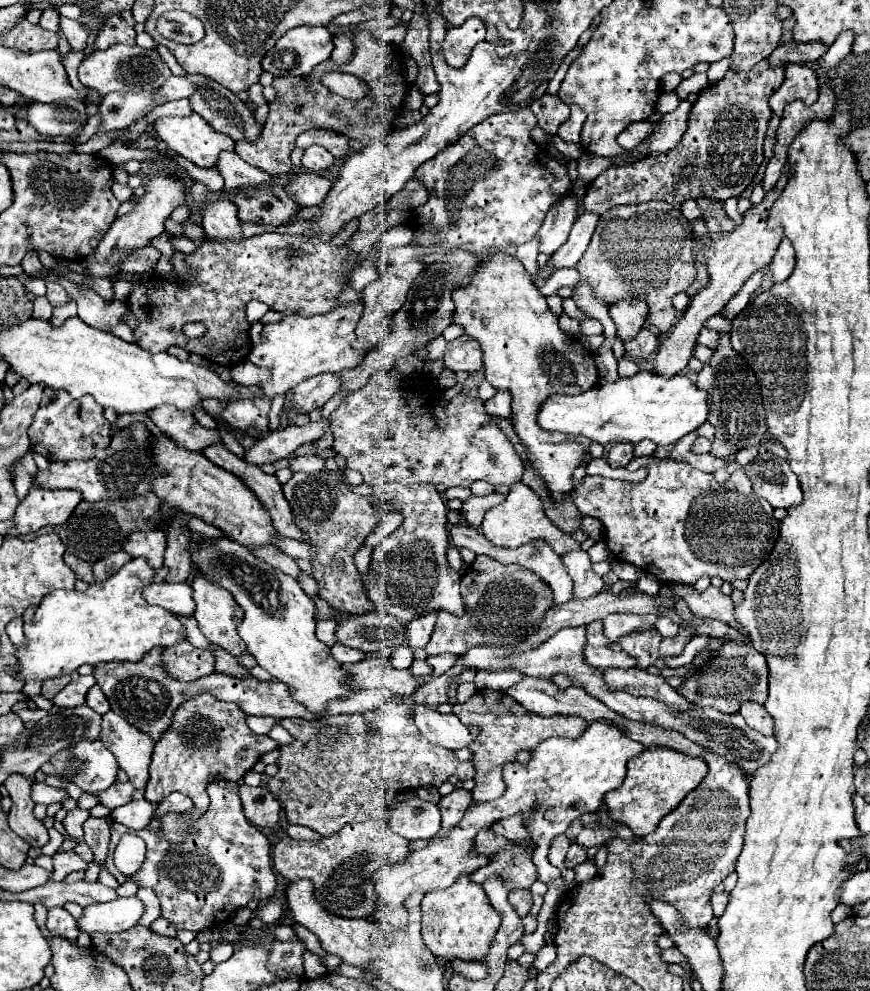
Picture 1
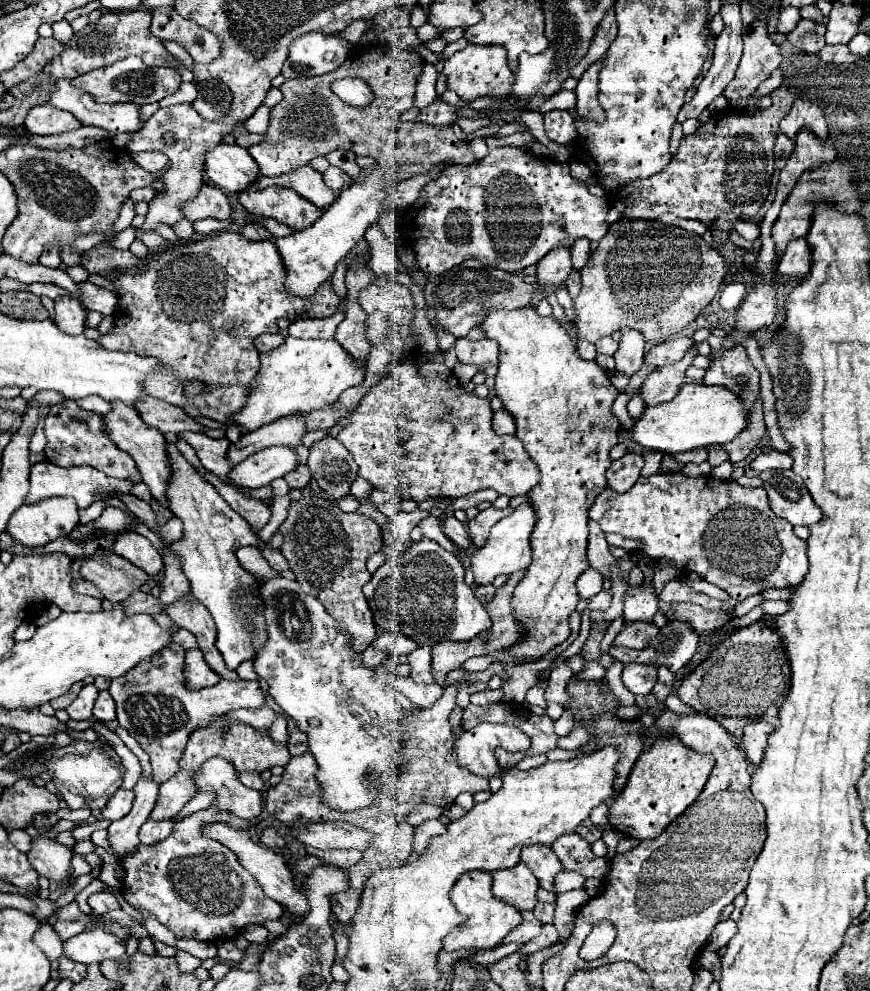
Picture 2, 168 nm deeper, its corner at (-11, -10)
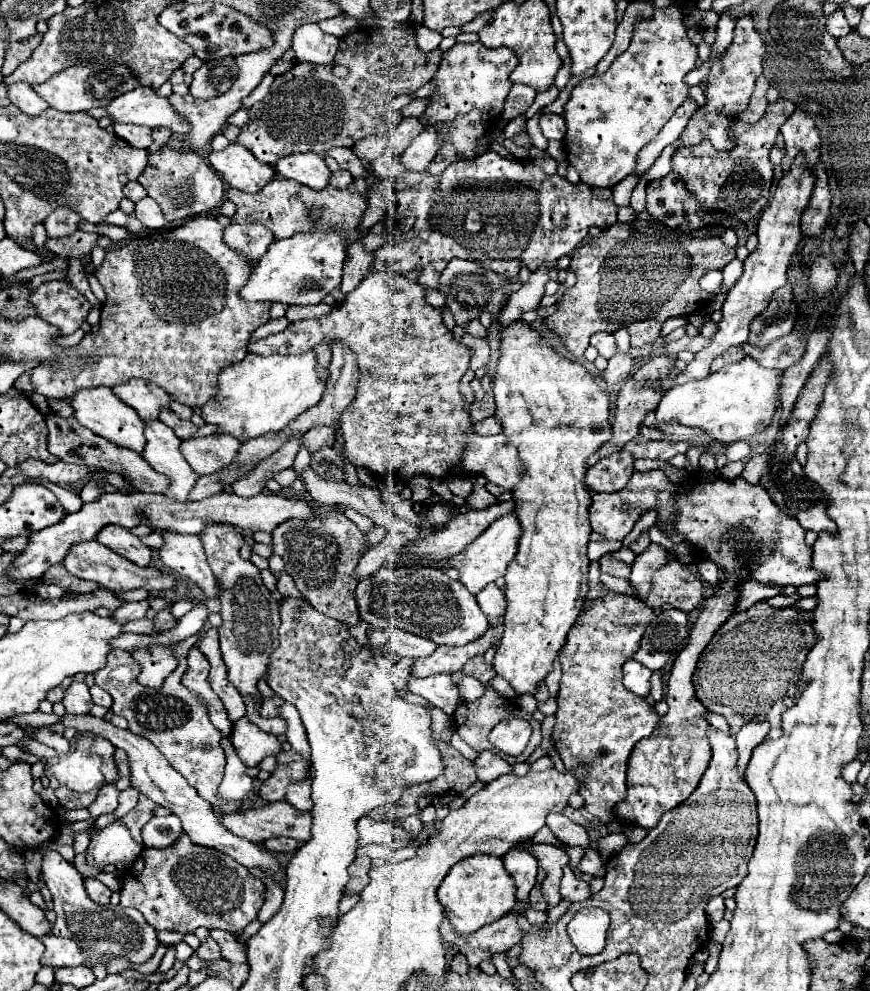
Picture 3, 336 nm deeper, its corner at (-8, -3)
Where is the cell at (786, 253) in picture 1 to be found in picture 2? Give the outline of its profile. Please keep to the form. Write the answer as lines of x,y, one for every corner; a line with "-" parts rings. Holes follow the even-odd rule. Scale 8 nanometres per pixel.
795,239
787,245
783,259
779,259
779,267
777,273
783,277
805,277
811,269
811,253
809,253
809,245
805,239

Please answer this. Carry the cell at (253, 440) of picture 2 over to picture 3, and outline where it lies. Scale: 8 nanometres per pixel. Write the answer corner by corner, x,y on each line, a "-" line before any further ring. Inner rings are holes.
206,436
206,438
190,438
180,444
182,456
192,464
196,474
212,474
220,468
228,466
238,454
240,442
232,436

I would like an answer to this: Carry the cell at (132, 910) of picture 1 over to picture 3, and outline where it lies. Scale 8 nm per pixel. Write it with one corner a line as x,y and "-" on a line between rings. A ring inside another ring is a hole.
48,934
42,938
42,942
46,944
46,950
42,954
42,966
68,968
68,966
80,966
84,960
78,944
70,938
58,938

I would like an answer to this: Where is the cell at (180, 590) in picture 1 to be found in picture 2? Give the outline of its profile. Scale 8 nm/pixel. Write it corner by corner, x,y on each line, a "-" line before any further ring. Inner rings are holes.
135,591
135,595
131,595
127,601
121,603
127,615
135,615
135,613
149,613
149,615
157,615
157,613
165,613
167,605
163,605
159,601
159,597
151,595
151,593
143,593
143,591

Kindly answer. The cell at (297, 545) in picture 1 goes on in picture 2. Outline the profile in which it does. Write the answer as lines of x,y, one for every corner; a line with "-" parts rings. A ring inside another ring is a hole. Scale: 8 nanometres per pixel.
169,443
169,459
173,467
173,477
169,481
167,497
171,501
171,511
175,517
179,517
185,525
183,539
175,541
173,551
183,561
183,571
191,583
191,593
205,603
205,607
211,611
215,625
217,625
217,649
221,651
225,663
229,669
237,669
239,663
253,659
257,647
261,647
267,641
265,631
265,617
263,617
263,601
257,597
259,581
247,573
235,557
235,551
243,545
255,545
266,547
270,544
261,541
255,533
251,533
249,523
235,513
215,491
215,487
207,481
203,481
193,467
185,461
185,457
177,451
175,443
-
207,575
207,579
205,579
-
215,579
215,581
213,581
-
249,587
255,589
255,595
249,597
-
251,603
255,605
255,611
243,609
243,605

